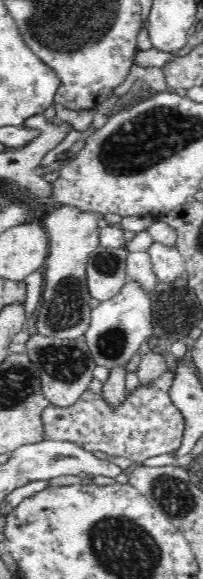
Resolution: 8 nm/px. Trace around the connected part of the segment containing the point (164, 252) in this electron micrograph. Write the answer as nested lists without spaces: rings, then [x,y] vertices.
[[[153,241],[146,252],[158,282],[169,283],[185,275],[184,261],[177,248]]]

